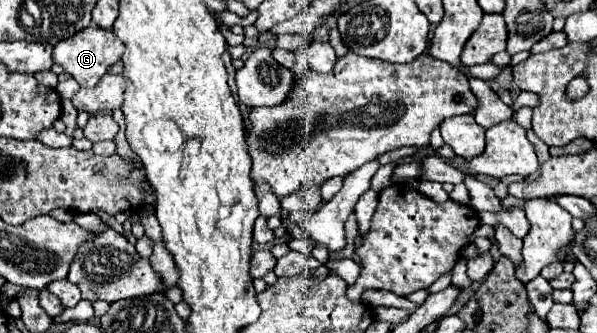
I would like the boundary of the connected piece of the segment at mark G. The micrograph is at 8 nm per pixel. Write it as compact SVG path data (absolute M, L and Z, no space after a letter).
M88 26L86 30L80 30L78 34L66 40L60 40L54 46L52 58L54 58L54 64L60 64L64 72L68 72L80 86L92 88L106 74L108 66L120 60L122 52L124 52L124 44L114 36L112 30L102 30L100 26Z

